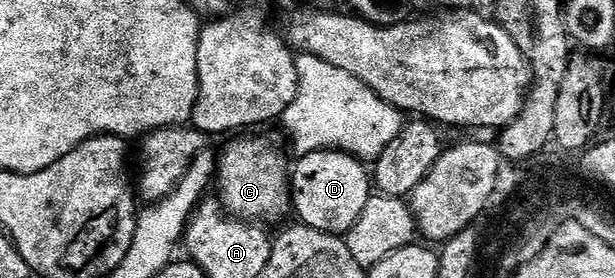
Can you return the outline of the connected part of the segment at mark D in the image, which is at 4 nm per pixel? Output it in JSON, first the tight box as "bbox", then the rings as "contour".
{"bbox":[291,149,371,234],"contour":[[[337,149],[313,151],[298,157],[295,163],[297,167],[291,170],[291,195],[292,209],[301,217],[298,219],[319,232],[348,234],[371,197],[371,174],[366,163]]]}

